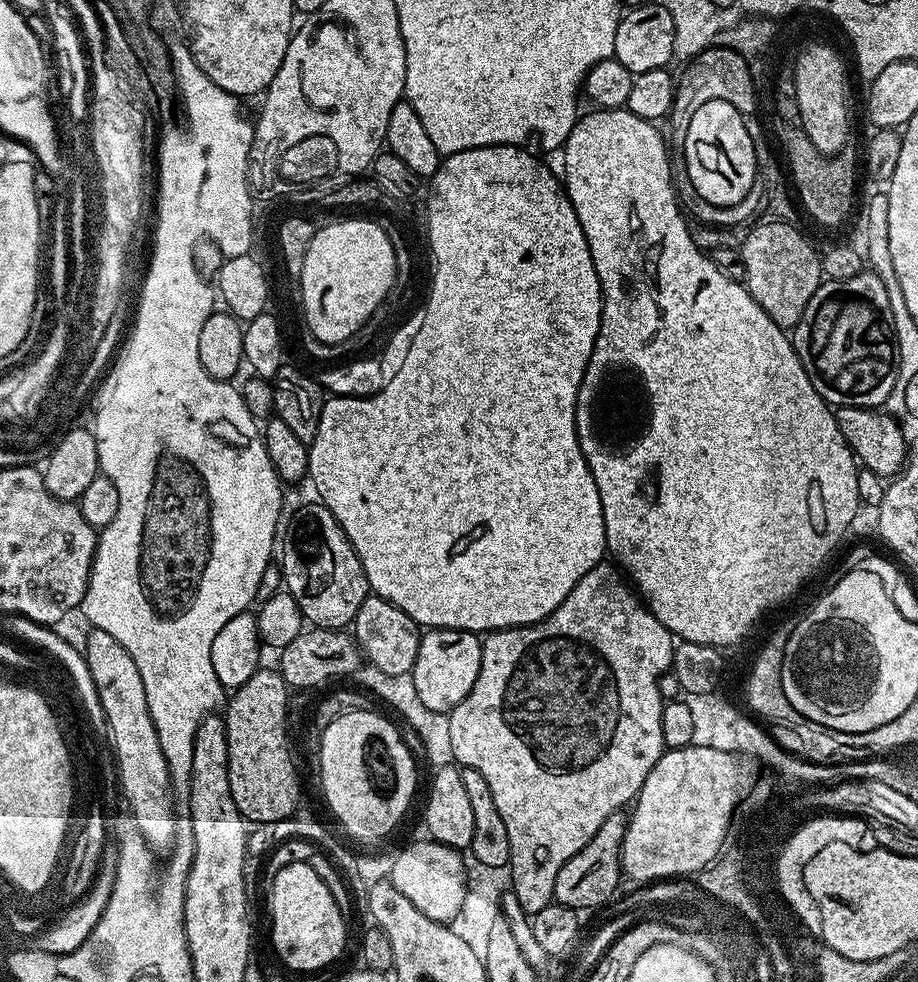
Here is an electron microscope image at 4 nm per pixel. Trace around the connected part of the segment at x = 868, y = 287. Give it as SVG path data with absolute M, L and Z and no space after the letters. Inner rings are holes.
M871 270L845 280L825 279L814 298L810 298L790 339L810 382L814 382L814 390L829 406L876 410L884 406L895 388L897 391L898 361L891 301L882 278Z

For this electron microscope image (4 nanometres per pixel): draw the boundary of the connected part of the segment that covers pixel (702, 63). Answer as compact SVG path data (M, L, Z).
M713 46L693 57L683 68L685 69L681 76L678 76L676 80L675 100L672 103L672 111L668 115L670 134L668 133L666 138L672 185L677 194L684 194L686 192L688 198L694 198L696 195L690 194L690 192L694 191L694 186L690 182L689 170L684 156L685 138L695 111L700 106L704 106L706 102L714 99L730 103L741 114L746 130L749 131L750 140L754 142L757 171L763 173L768 167L771 167L772 162L769 158L770 150L766 134L761 122L758 120L756 86L752 76L753 69L751 65L746 63L745 59L736 51Z

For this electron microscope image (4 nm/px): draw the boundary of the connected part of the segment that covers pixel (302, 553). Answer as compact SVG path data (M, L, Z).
M313 502L304 504L292 516L292 521L283 529L282 544L284 549L278 552L278 567L283 572L282 584L286 591L298 602L300 612L309 625L317 628L334 628L344 630L355 621L362 602L370 595L366 570L362 570L362 562L354 550L354 546L346 538L340 523L330 514L325 504Z

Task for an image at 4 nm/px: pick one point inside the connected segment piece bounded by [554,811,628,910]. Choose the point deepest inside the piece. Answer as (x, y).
(589, 880)

